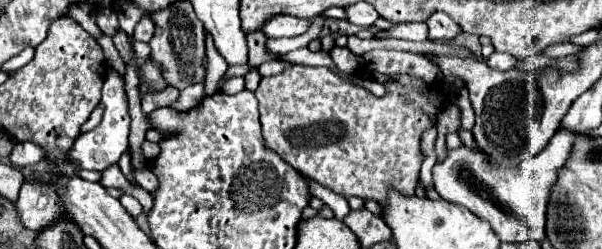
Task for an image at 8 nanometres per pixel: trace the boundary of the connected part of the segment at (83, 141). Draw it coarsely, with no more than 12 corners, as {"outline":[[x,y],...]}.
{"outline":[[109,69],[103,121],[79,135],[67,163],[105,171],[127,151],[125,83]]}

